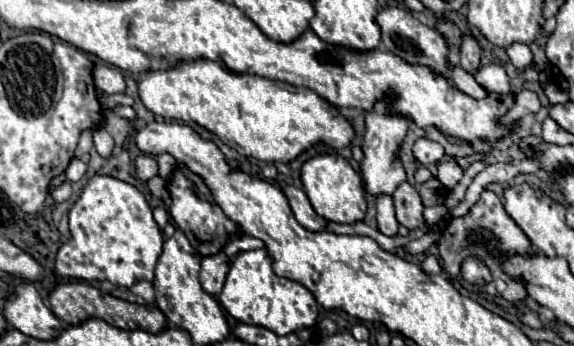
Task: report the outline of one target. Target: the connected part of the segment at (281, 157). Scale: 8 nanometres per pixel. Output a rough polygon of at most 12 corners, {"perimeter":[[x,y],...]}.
{"perimeter":[[208,59],[148,71],[154,115],[240,155],[344,149],[352,121],[312,89]]}

